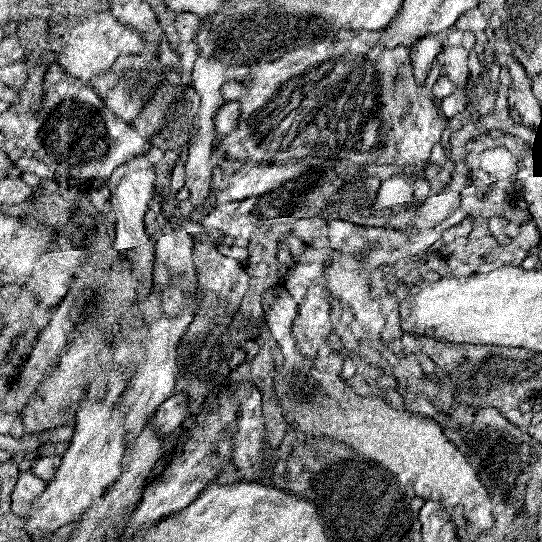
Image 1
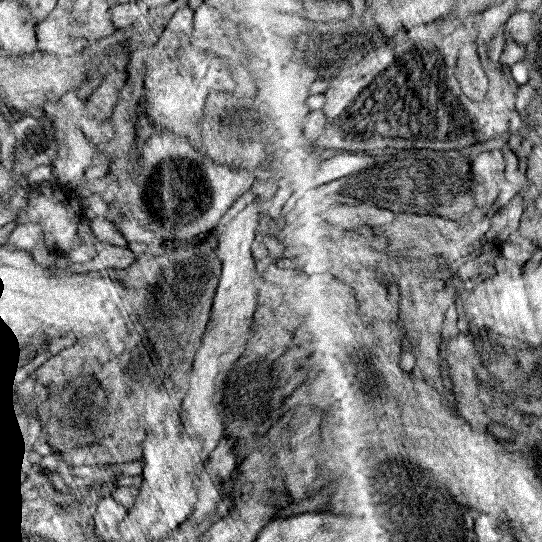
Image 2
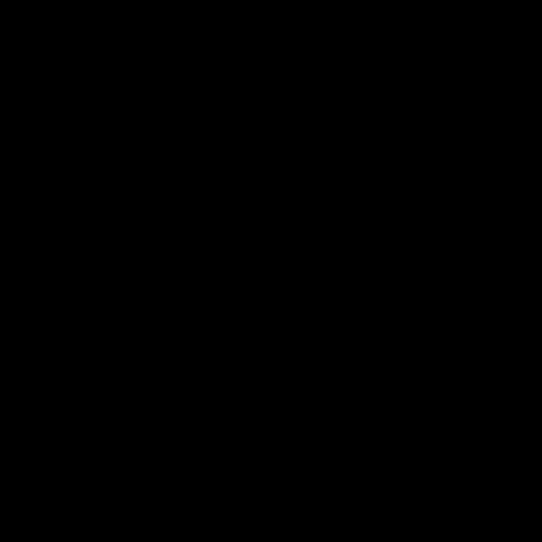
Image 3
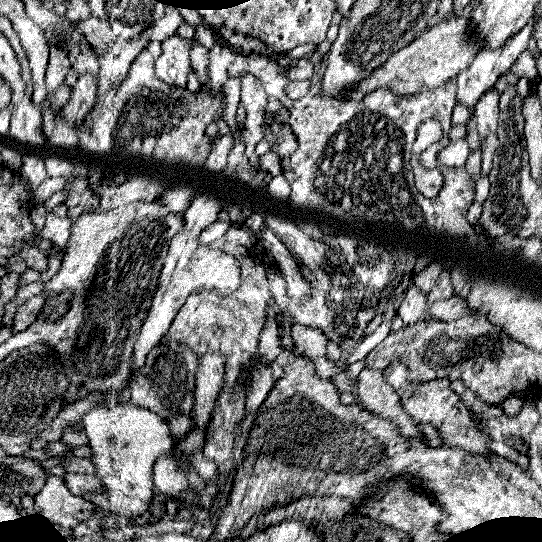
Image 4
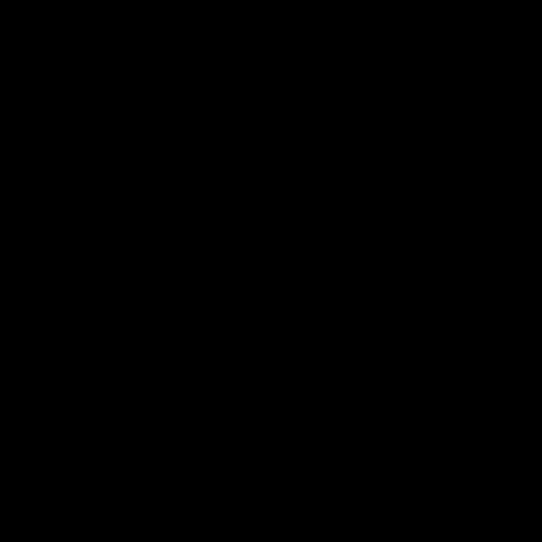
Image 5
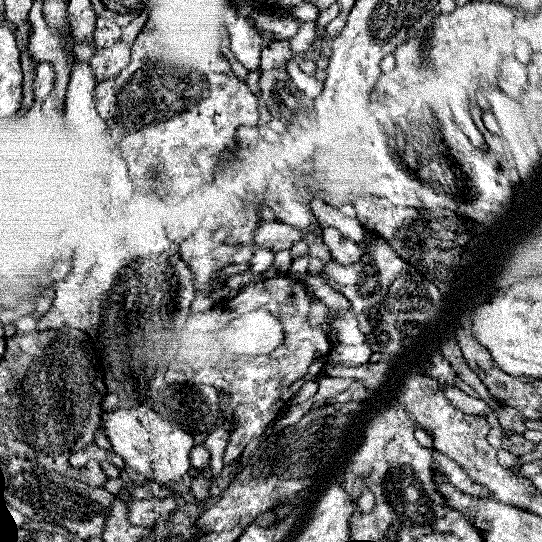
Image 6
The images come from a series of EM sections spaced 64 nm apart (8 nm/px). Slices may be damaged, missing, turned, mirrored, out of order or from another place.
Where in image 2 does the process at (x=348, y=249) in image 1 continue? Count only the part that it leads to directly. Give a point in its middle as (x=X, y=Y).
(x=373, y=215)

